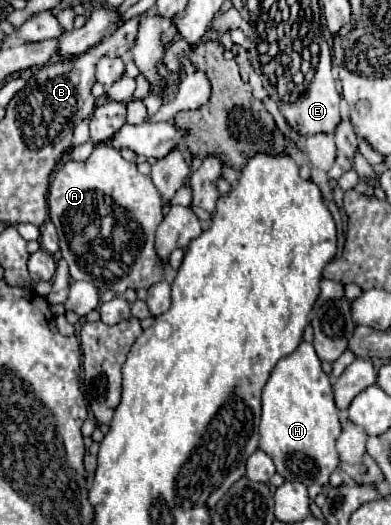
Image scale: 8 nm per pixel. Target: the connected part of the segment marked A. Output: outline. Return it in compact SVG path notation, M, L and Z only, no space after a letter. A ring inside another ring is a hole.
M98 145L94 153L84 163L64 161L52 175L48 189L48 207L50 219L56 225L60 237L60 251L70 267L70 275L76 281L94 283L100 291L124 293L126 289L150 287L166 277L164 267L158 263L154 237L162 217L162 197L158 189L152 185L152 179L142 175L136 169L136 163L130 163L120 157L120 151Z

